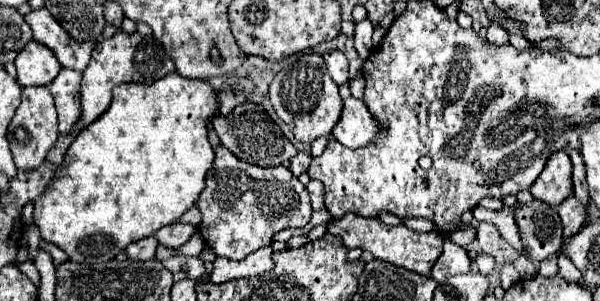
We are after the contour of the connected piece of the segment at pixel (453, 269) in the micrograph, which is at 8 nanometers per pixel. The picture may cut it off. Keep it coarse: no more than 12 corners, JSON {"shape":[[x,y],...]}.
{"shape":[[445,238],[443,254],[433,266],[433,278],[467,274],[467,250]]}

